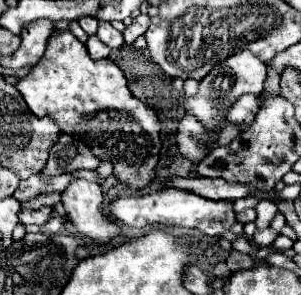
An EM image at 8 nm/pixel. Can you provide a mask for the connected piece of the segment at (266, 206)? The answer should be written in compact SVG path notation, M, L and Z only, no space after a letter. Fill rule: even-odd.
M270 200L260 201L255 210L257 212L257 220L261 223L255 223L257 229L262 230L270 226L271 221L278 212L277 204Z

